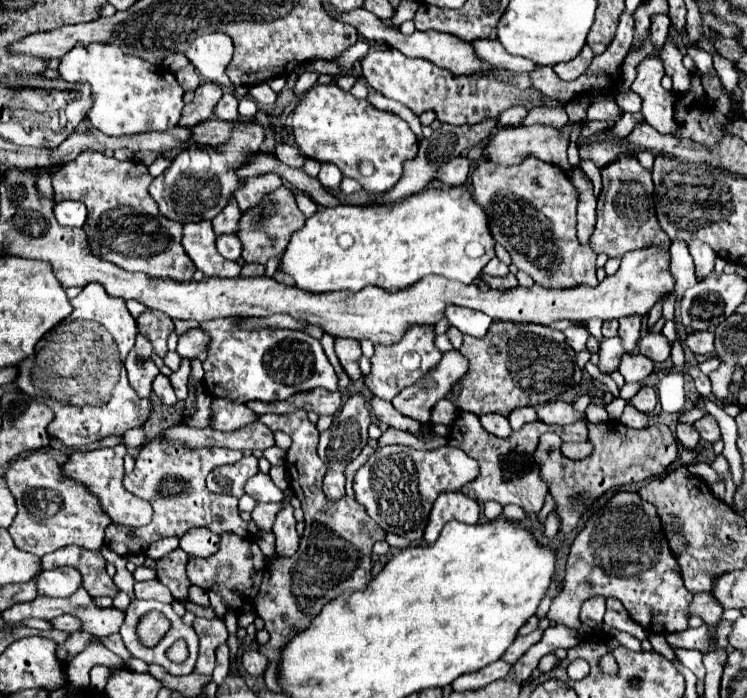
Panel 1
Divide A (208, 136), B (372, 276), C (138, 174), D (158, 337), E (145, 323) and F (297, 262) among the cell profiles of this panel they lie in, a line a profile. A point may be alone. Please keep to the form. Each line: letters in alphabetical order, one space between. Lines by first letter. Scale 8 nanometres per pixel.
A
B F
C
D E

